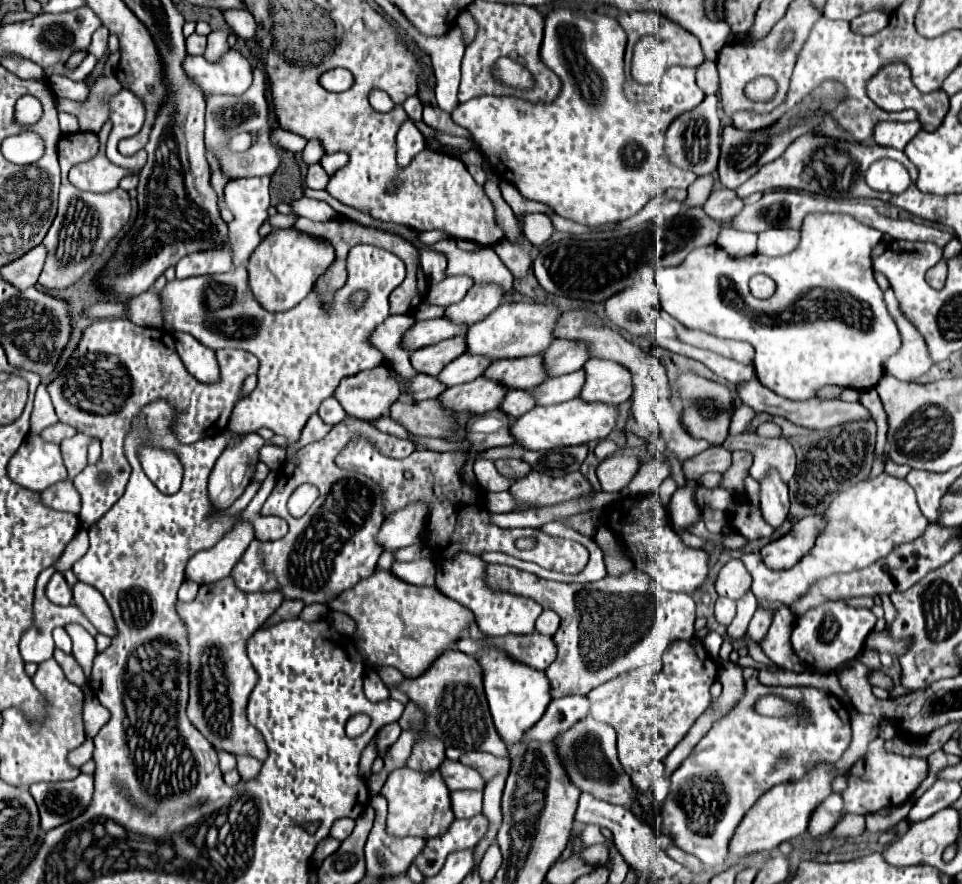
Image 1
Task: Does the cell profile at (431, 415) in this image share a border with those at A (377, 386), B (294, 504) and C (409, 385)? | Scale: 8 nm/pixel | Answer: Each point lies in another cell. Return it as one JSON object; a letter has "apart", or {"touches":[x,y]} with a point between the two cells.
{"A":{"touches":[390,406]},"B":"apart","C":{"touches":[425,399]}}

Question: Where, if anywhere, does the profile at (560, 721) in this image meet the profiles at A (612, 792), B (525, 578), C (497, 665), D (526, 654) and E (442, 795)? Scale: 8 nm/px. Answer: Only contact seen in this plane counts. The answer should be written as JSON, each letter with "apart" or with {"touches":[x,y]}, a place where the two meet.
{"A":{"touches":[572,726]},"B":{"touches":[569,694]},"C":{"touches":[537,721]},"D":"apart","E":"apart"}

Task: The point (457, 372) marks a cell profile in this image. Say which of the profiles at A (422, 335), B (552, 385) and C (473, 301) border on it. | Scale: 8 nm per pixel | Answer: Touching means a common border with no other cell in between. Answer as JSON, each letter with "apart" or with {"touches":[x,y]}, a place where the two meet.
{"A":"apart","B":"apart","C":"apart"}

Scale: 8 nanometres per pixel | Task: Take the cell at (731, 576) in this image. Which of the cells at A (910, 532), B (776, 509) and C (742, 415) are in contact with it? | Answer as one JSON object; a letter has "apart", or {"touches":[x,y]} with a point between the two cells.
{"A":{"touches":[748,571]},"B":"apart","C":"apart"}

